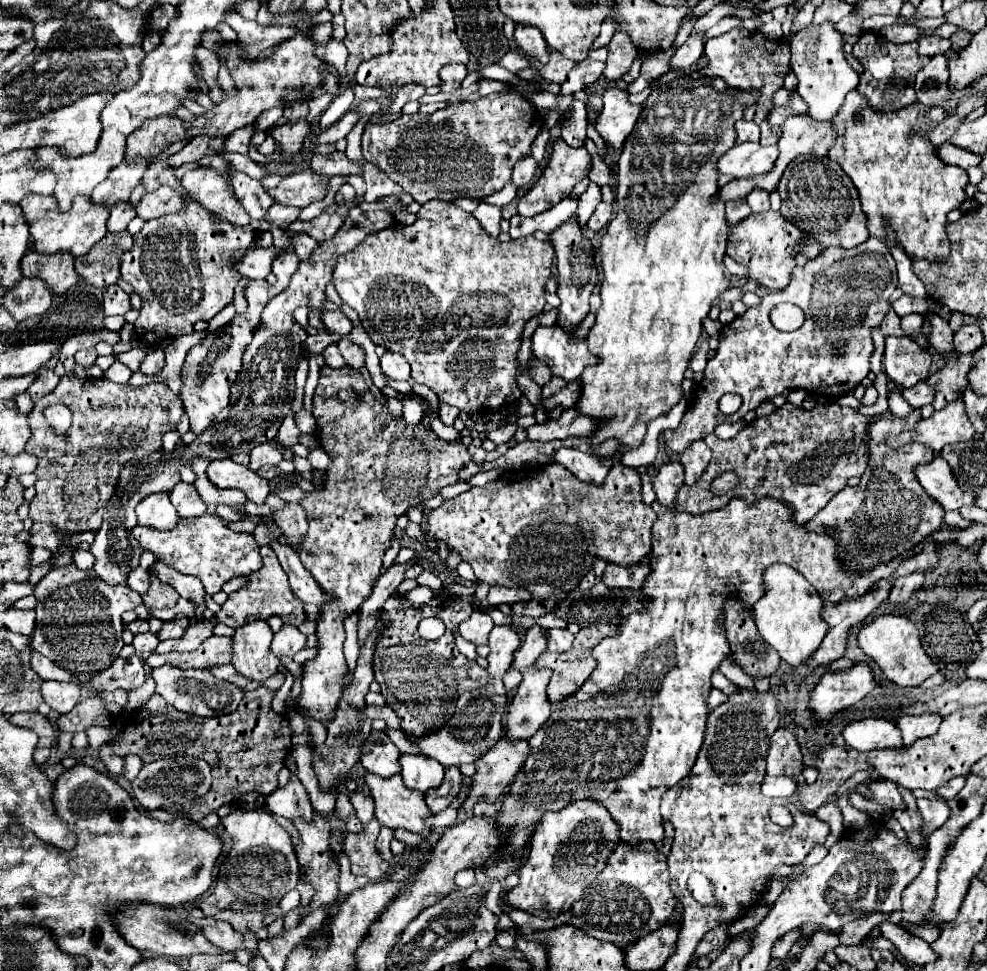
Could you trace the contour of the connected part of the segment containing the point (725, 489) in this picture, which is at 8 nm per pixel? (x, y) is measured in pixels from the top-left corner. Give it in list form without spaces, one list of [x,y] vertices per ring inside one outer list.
[[[727,471],[727,473],[721,473],[719,477],[715,477],[713,479],[713,483],[711,483],[711,493],[713,495],[721,495],[721,493],[729,493],[729,491],[735,491],[737,487],[739,487],[739,477],[735,475],[735,473],[731,473],[731,471]]]

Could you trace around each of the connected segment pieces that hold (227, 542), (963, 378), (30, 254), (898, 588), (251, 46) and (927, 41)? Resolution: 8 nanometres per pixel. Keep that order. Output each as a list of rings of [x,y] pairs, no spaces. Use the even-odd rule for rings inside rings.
[[[211,513],[201,515],[201,519],[181,519],[171,531],[153,531],[149,527],[137,525],[133,527],[133,535],[141,549],[151,551],[163,565],[201,579],[207,595],[221,591],[225,581],[237,575],[251,575],[263,565],[253,535],[229,531],[225,521],[221,517],[213,517]]]
[[[961,355],[959,363],[945,365],[939,373],[933,373],[925,379],[927,385],[933,387],[935,399],[933,399],[933,409],[943,409],[947,403],[961,399],[963,389],[967,387],[967,373],[971,369],[971,355]]]
[[[27,251],[21,259],[21,271],[29,279],[45,281],[53,295],[63,295],[77,283],[73,255],[69,253],[37,255],[35,251]]]
[[[911,573],[907,577],[899,577],[895,583],[893,583],[893,589],[889,593],[889,601],[893,605],[899,605],[899,603],[905,603],[919,587],[923,585],[923,575],[921,573]]]
[[[239,13],[229,15],[227,23],[237,31],[239,39],[237,45],[245,51],[249,59],[259,57],[267,47],[279,45],[287,39],[291,39],[297,33],[297,27],[289,25],[275,25],[275,27],[263,27],[257,21],[247,21]]]
[[[921,35],[917,39],[919,45],[919,55],[923,57],[935,57],[935,55],[943,55],[951,49],[951,41],[945,37],[937,37],[937,35]]]

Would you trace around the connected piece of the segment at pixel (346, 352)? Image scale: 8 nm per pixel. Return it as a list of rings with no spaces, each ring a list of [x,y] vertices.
[[[341,339],[337,343],[337,346],[339,351],[341,351],[341,355],[345,357],[345,361],[347,361],[349,367],[355,367],[355,369],[365,367],[365,351],[359,345],[355,345],[349,339]]]

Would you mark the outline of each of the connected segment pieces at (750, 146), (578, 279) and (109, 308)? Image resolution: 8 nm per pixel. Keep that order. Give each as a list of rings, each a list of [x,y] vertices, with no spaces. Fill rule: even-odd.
[[[741,143],[731,147],[717,163],[719,173],[731,175],[735,179],[749,177],[749,175],[761,175],[773,167],[779,151],[777,145],[763,147],[759,143]]]
[[[571,219],[565,225],[561,225],[553,235],[551,235],[551,245],[555,249],[557,257],[557,269],[559,269],[559,289],[557,295],[561,299],[561,305],[557,307],[557,325],[565,327],[567,331],[573,331],[579,327],[579,323],[587,317],[589,313],[589,295],[597,285],[597,267],[593,263],[593,247],[591,243],[581,235],[581,229],[577,223]]]
[[[119,285],[107,287],[103,291],[103,307],[105,315],[125,315],[131,309],[129,295]]]

